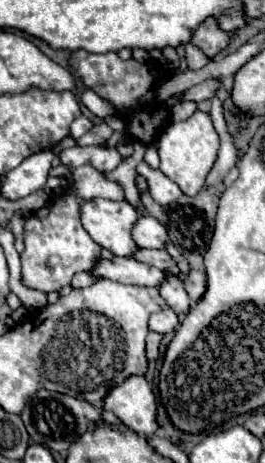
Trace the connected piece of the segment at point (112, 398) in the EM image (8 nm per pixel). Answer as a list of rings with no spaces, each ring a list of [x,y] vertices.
[[[131,376],[125,384],[113,388],[105,398],[105,410],[115,412],[127,428],[141,436],[155,434],[159,428],[157,398],[143,376]]]

